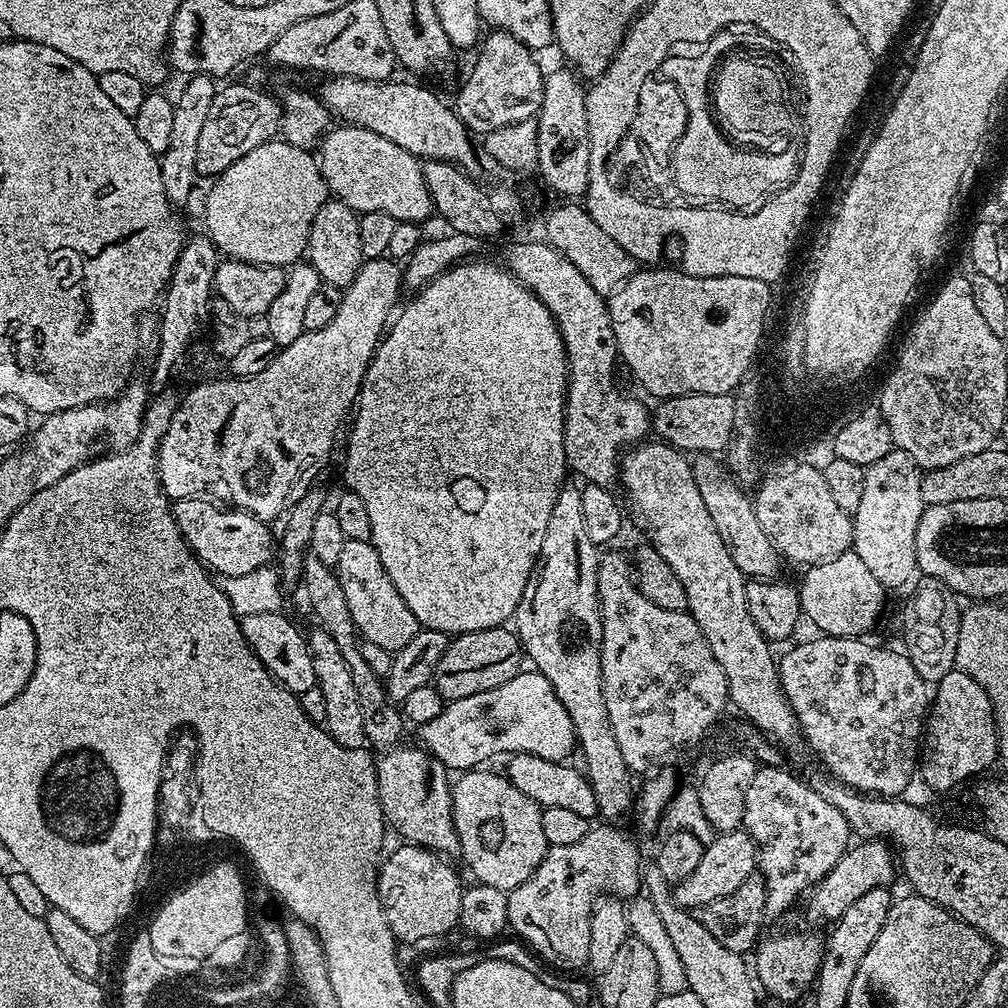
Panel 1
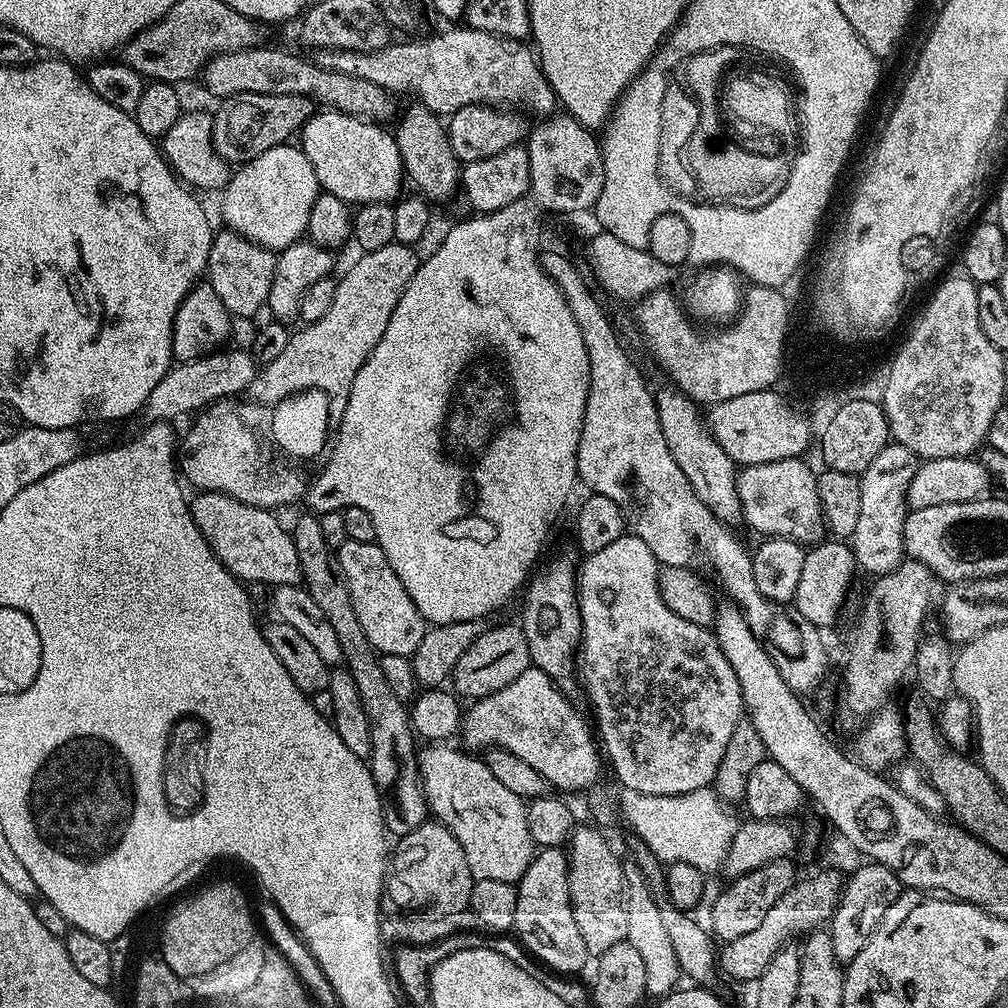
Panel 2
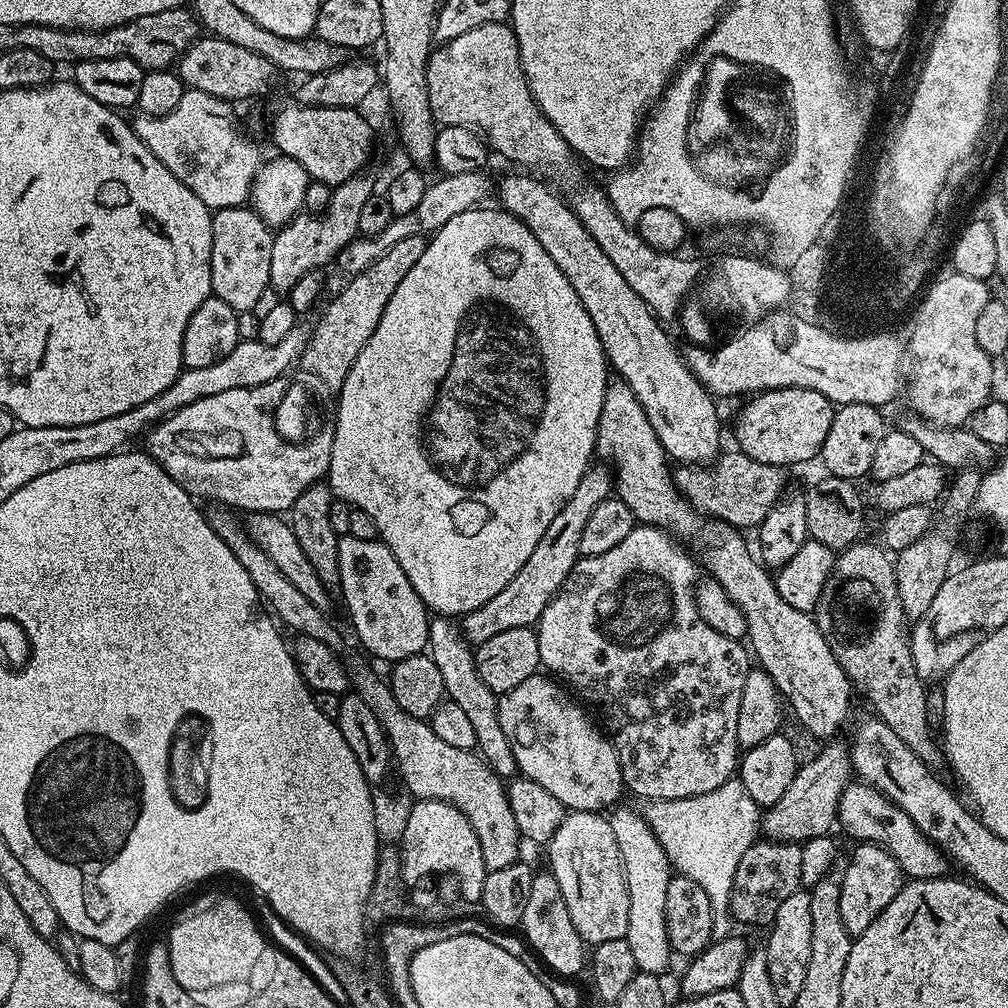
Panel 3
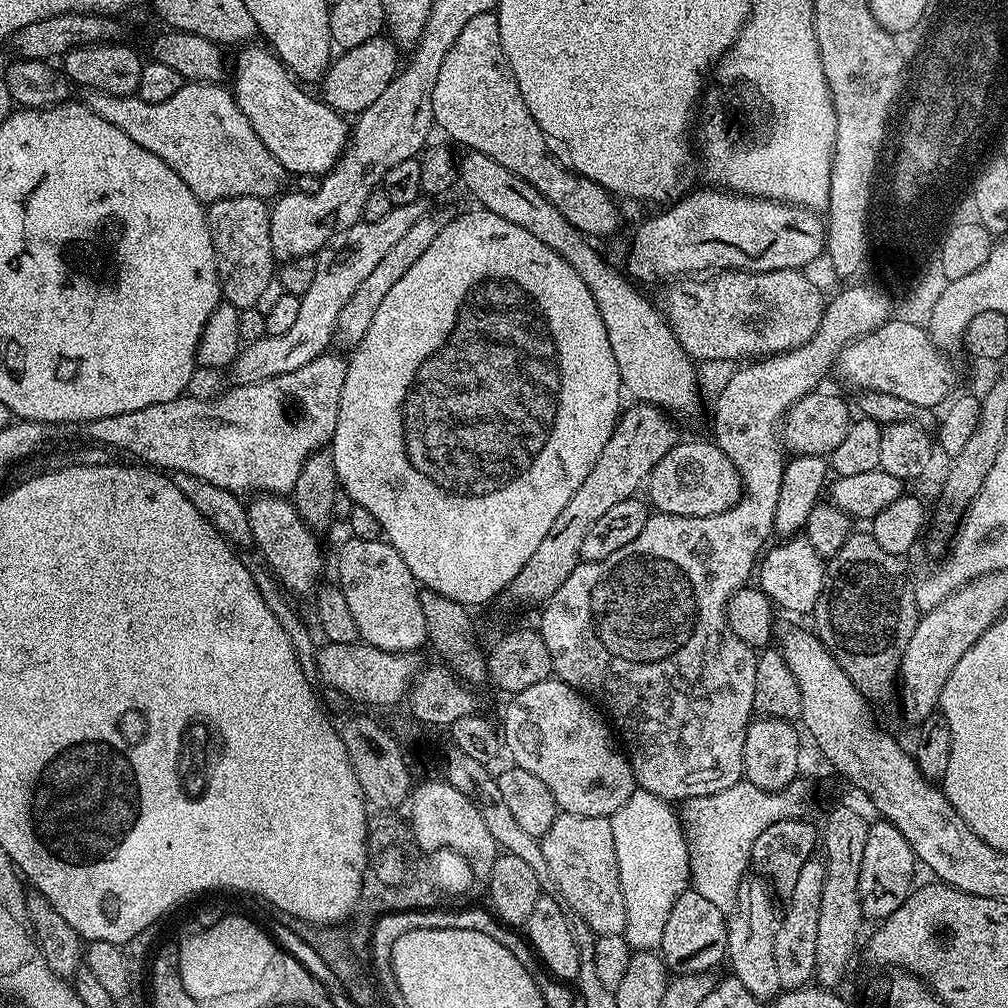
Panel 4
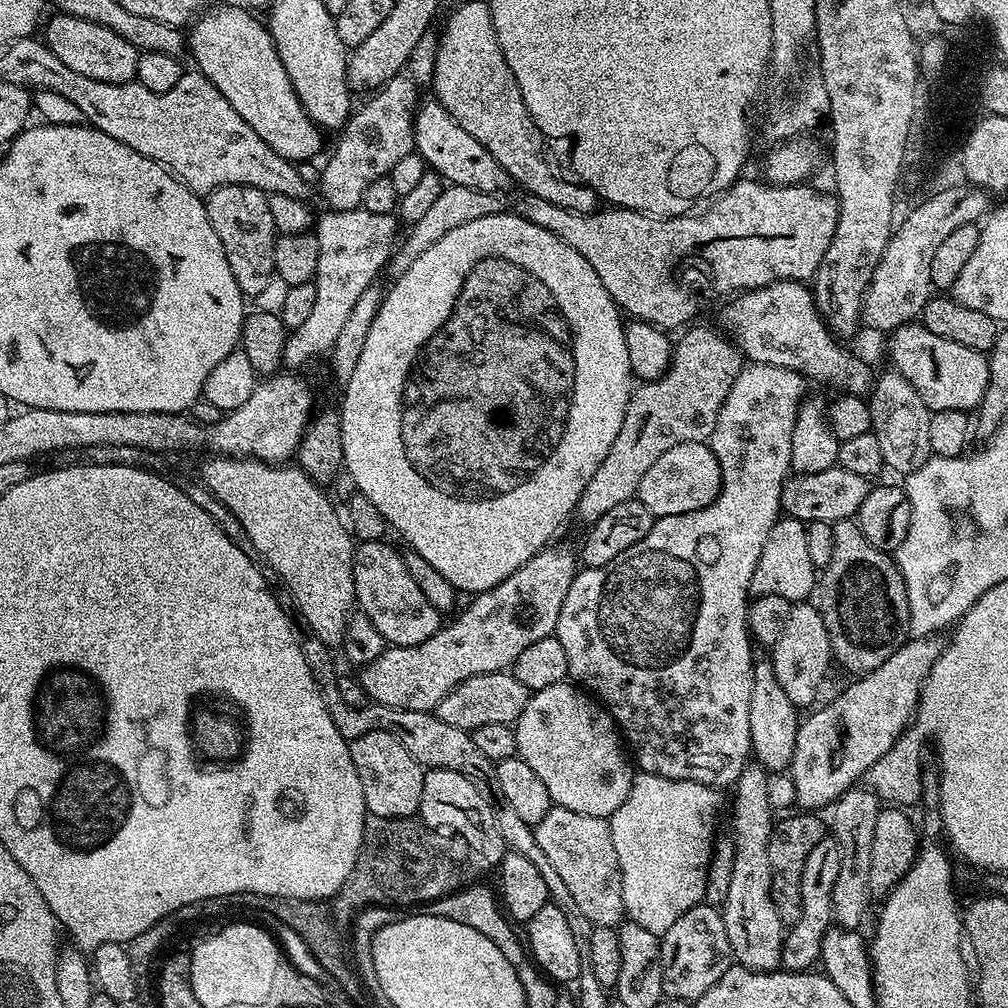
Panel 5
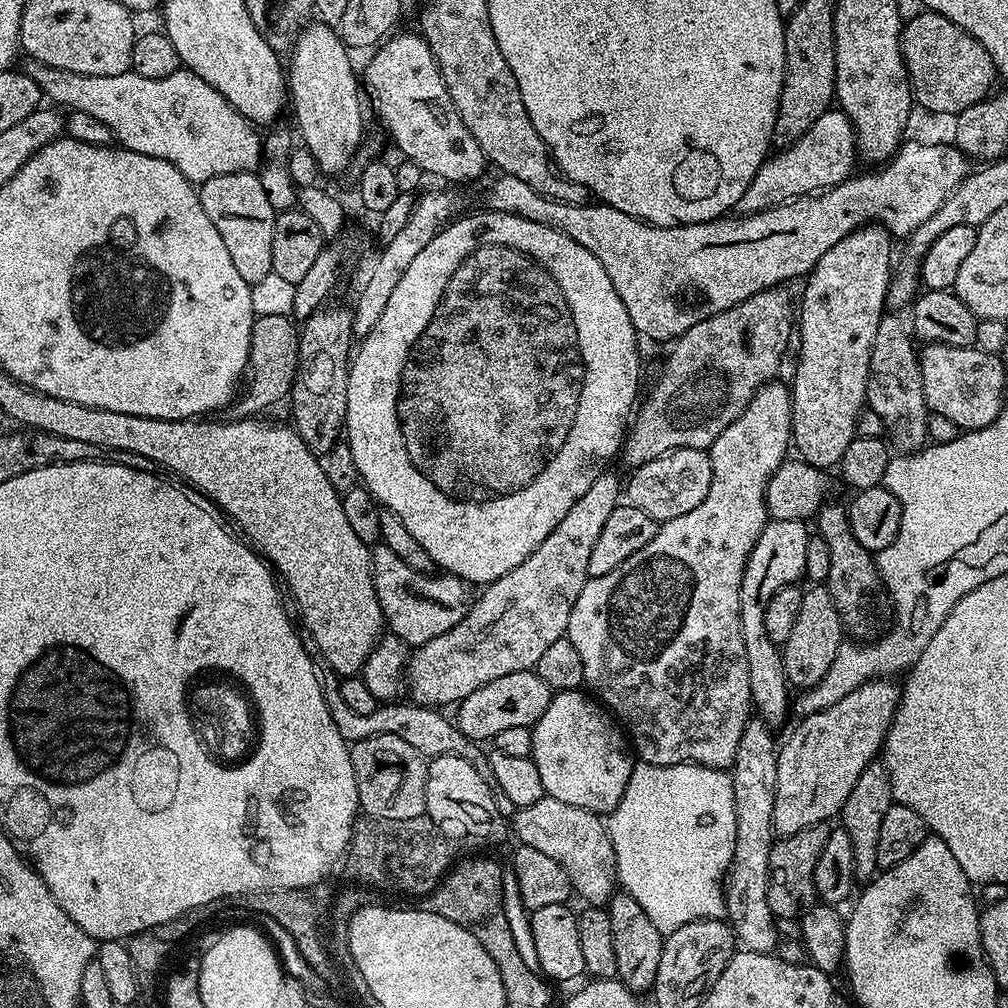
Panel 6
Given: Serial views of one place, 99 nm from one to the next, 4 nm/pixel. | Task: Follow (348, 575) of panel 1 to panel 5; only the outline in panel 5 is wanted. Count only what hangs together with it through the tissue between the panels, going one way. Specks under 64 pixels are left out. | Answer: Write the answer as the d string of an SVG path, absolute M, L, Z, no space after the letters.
M366 540L355 545L352 554L352 565L354 566L354 594L359 611L378 629L378 634L389 645L397 648L409 648L418 646L418 642L426 642L436 631L442 627L442 614L430 602L426 602L426 594L418 590L418 582L410 578L410 570L406 570L406 562L399 551L388 545L384 540Z

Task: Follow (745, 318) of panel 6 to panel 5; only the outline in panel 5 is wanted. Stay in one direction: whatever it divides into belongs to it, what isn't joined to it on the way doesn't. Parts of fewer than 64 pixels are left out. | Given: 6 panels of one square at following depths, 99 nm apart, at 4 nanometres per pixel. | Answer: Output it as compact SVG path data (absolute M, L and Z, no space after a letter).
M689 327L683 333L685 336L675 341L672 360L657 380L633 387L626 418L622 418L622 430L618 430L610 454L602 458L602 466L594 470L594 478L586 482L586 490L582 490L576 503L575 519L580 519L584 526L598 522L598 518L618 506L618 502L633 499L646 470L650 470L666 450L683 444L702 444L711 437L730 386L734 386L740 373L742 357L731 339L715 327L696 327Z

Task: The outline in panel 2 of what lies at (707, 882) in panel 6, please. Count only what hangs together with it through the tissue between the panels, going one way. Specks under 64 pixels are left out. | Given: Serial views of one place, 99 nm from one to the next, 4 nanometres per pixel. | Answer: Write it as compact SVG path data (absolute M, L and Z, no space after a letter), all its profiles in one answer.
M635 866L624 869L624 882L628 898L628 941L638 950L642 963L646 965L646 993L649 997L663 998L668 996L681 983L682 973L678 954L674 954L674 946L670 942L670 934L666 934L666 926L662 923L662 914L656 905L657 897L652 895L644 876Z

